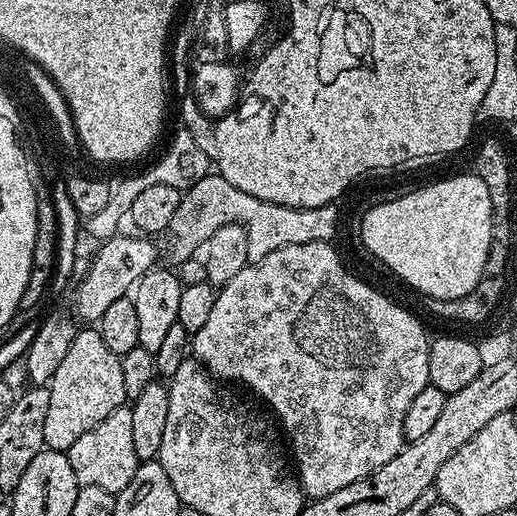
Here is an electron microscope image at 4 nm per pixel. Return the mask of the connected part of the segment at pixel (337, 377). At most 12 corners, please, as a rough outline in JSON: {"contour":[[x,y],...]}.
{"contour":[[330,243],[217,288],[192,355],[251,387],[307,500],[388,465],[431,336]]}

